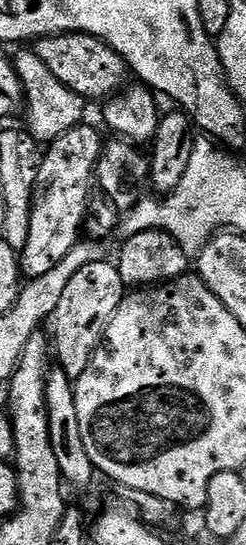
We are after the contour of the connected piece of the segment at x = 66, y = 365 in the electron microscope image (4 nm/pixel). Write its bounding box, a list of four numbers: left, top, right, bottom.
[50,261,126,380]

